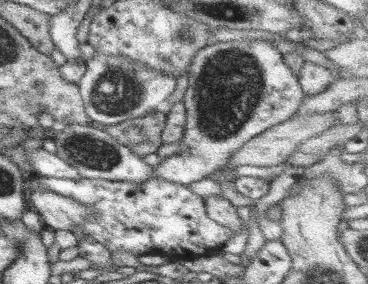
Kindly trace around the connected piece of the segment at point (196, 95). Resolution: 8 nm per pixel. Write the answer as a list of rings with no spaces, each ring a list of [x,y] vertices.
[[[260,39],[234,40],[233,42],[207,44],[203,48],[197,49],[197,52],[193,54],[191,62],[188,65],[188,83],[181,100],[184,104],[184,109],[186,110],[184,131],[181,138],[181,142],[183,142],[185,148],[183,148],[181,154],[165,157],[164,159],[161,159],[157,165],[152,166],[153,177],[161,178],[167,182],[173,182],[185,187],[187,187],[188,184],[191,184],[191,182],[197,182],[197,180],[201,180],[201,178],[207,178],[210,174],[217,173],[222,166],[227,165],[229,157],[231,157],[238,148],[241,148],[243,144],[249,142],[249,140],[255,138],[255,136],[261,134],[264,130],[267,130],[280,122],[289,120],[296,114],[296,110],[299,108],[301,100],[303,100],[304,97],[296,77],[291,74],[290,68],[282,61],[282,55],[279,51]]]

